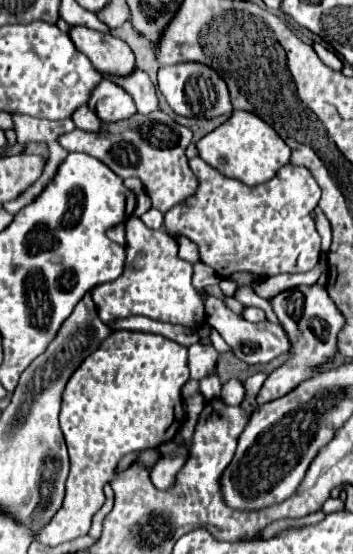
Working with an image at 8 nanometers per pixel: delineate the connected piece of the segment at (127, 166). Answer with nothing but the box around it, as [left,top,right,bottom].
[58,110,198,212]

